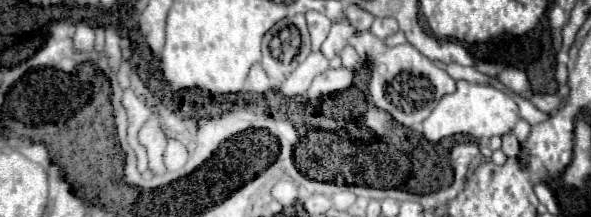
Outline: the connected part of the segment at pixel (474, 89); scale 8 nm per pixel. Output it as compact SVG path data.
M466 80L456 82L458 90L454 94L444 96L434 112L424 120L422 134L430 142L438 142L440 138L452 136L452 134L470 134L472 138L492 138L492 136L504 136L508 134L516 122L520 120L518 104L508 96L506 92L494 88L494 86L482 86L482 84L470 84Z

